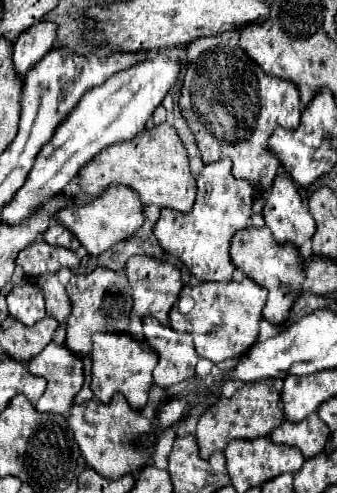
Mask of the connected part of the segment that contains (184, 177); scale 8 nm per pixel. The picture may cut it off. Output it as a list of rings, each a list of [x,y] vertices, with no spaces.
[[[169,122],[143,130],[133,140],[111,144],[79,170],[79,188],[93,198],[99,196],[99,192],[103,192],[103,188],[111,182],[133,188],[145,206],[155,204],[159,208],[173,208],[187,214],[195,204],[197,184],[189,172],[187,150]]]

